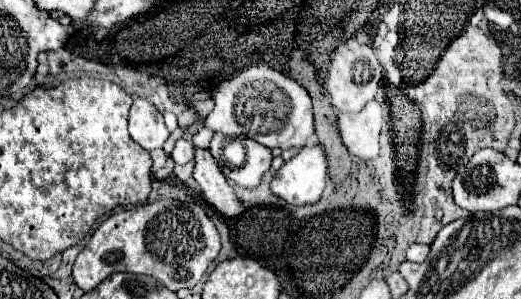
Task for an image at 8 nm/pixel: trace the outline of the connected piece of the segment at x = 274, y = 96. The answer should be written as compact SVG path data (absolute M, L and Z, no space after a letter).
M257 64L235 72L229 80L221 82L213 94L215 108L205 118L205 126L223 132L227 136L245 136L267 148L303 148L307 140L315 134L313 102L309 92L297 84L293 78L269 68L267 64Z

